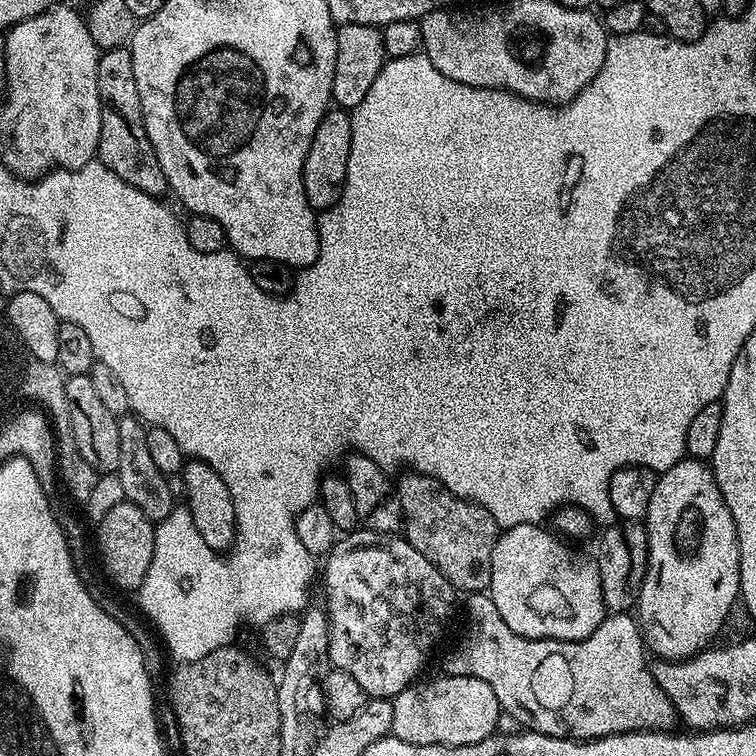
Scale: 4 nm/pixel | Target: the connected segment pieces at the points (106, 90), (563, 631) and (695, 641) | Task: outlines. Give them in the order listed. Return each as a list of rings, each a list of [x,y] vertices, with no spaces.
[[[131,47],[105,48],[101,51],[98,62],[98,94],[100,95],[100,147],[98,158],[122,182],[130,182],[138,190],[157,198],[169,191],[166,174],[158,166],[154,146],[146,134],[146,122],[142,114],[142,98],[138,94],[138,82],[134,82],[134,58]]]
[[[519,524],[501,531],[494,546],[488,592],[494,606],[498,606],[498,614],[502,614],[506,626],[510,626],[514,634],[522,634],[531,640],[585,640],[598,630],[606,615],[600,571],[591,555],[583,556],[567,548],[572,546],[545,528],[540,524]]]
[[[685,458],[657,475],[646,527],[648,569],[638,601],[640,631],[644,633],[647,651],[653,657],[669,662],[690,660],[715,641],[712,639],[723,630],[740,595],[740,551],[734,518],[730,518],[722,490],[718,490],[718,482],[705,461]]]

